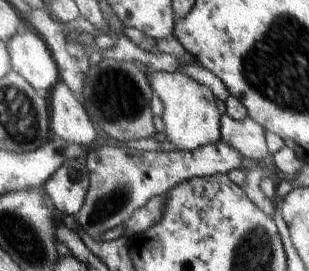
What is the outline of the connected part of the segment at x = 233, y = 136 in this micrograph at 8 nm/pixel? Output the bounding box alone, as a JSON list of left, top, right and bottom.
[221,114,268,160]

